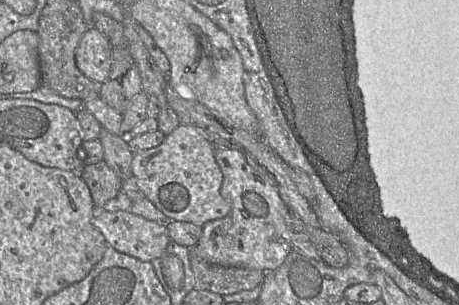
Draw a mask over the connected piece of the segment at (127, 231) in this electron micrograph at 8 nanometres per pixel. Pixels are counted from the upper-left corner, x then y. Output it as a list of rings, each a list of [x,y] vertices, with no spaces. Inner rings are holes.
[[[95,206],[93,225],[104,235],[107,243],[116,250],[148,262],[154,258],[162,258],[167,254],[171,241],[167,227],[154,220],[148,220],[131,210],[108,211],[104,207]]]

